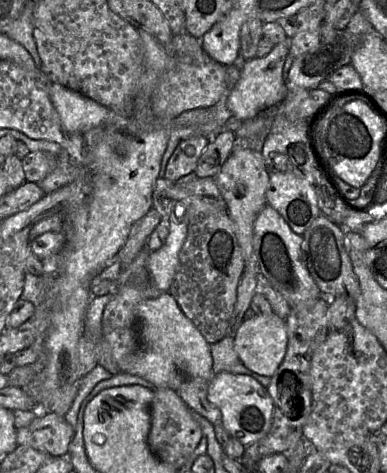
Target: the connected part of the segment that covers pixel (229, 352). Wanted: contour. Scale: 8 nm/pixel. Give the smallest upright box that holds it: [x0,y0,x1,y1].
[210,336,271,388]

